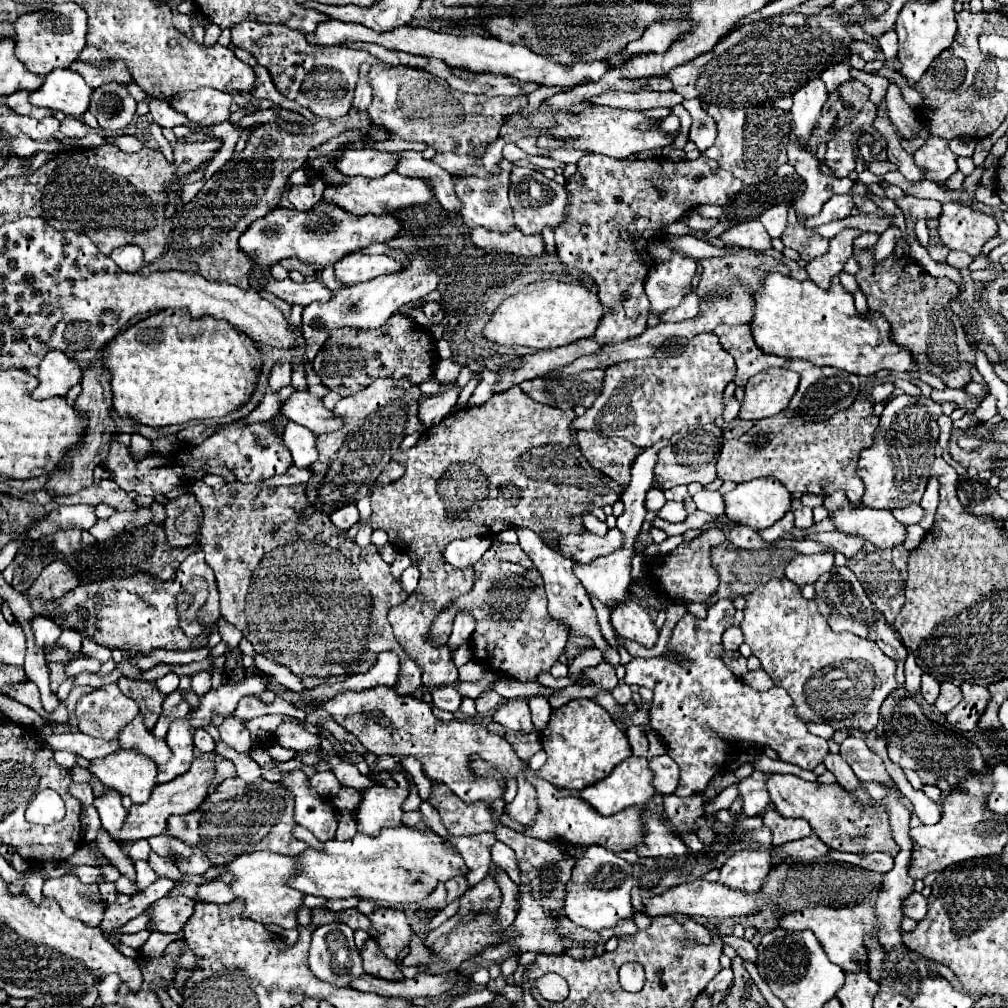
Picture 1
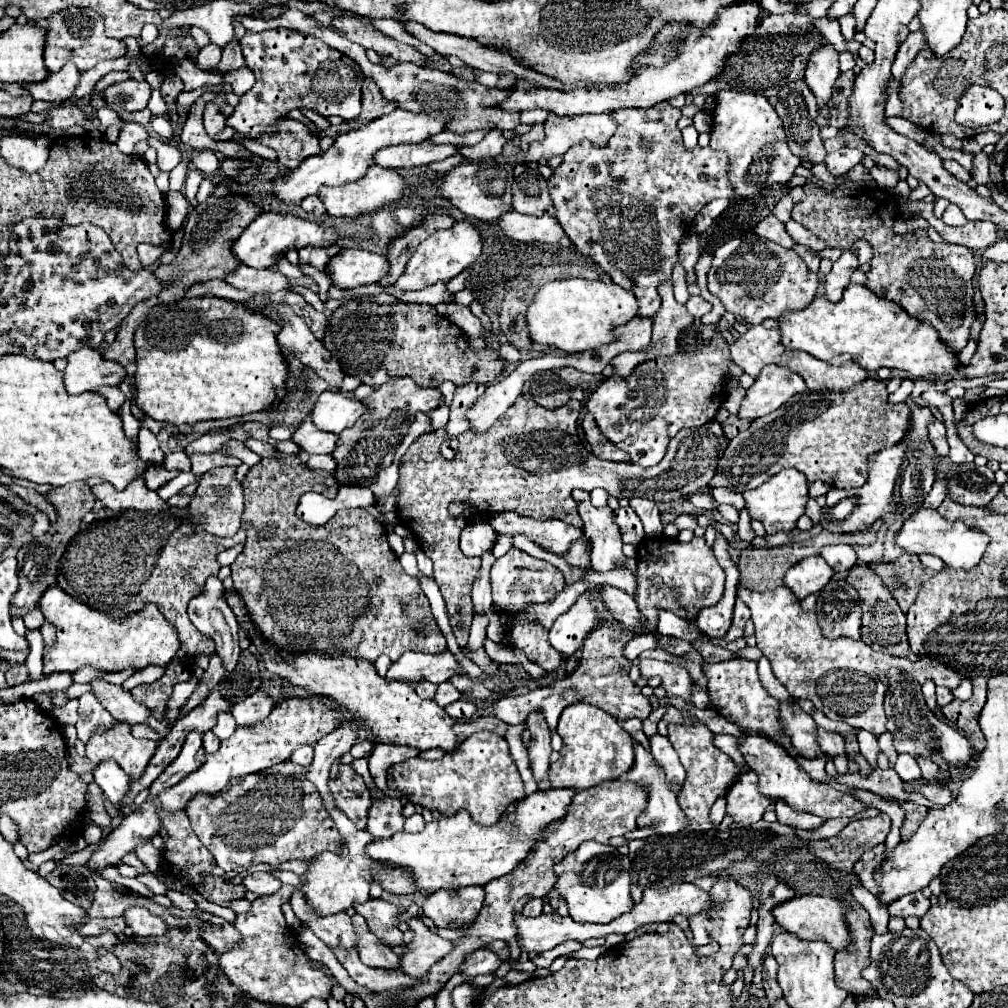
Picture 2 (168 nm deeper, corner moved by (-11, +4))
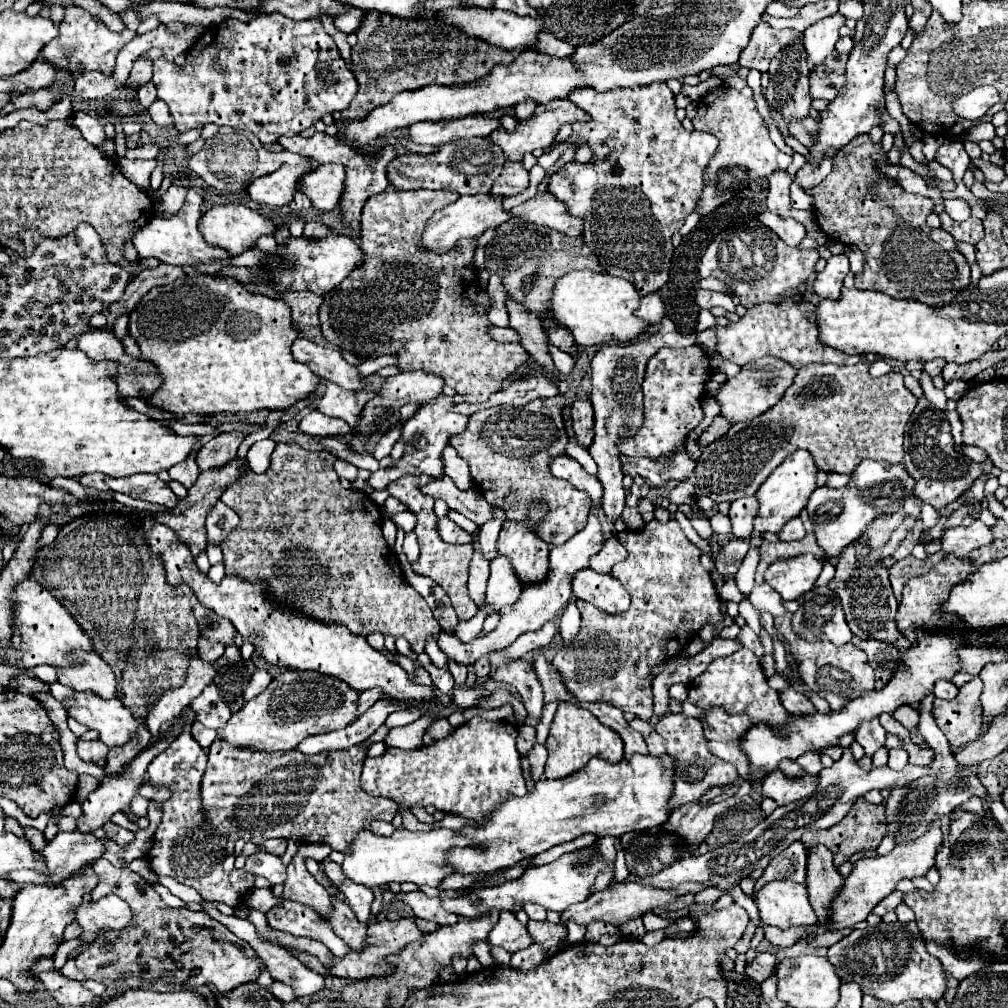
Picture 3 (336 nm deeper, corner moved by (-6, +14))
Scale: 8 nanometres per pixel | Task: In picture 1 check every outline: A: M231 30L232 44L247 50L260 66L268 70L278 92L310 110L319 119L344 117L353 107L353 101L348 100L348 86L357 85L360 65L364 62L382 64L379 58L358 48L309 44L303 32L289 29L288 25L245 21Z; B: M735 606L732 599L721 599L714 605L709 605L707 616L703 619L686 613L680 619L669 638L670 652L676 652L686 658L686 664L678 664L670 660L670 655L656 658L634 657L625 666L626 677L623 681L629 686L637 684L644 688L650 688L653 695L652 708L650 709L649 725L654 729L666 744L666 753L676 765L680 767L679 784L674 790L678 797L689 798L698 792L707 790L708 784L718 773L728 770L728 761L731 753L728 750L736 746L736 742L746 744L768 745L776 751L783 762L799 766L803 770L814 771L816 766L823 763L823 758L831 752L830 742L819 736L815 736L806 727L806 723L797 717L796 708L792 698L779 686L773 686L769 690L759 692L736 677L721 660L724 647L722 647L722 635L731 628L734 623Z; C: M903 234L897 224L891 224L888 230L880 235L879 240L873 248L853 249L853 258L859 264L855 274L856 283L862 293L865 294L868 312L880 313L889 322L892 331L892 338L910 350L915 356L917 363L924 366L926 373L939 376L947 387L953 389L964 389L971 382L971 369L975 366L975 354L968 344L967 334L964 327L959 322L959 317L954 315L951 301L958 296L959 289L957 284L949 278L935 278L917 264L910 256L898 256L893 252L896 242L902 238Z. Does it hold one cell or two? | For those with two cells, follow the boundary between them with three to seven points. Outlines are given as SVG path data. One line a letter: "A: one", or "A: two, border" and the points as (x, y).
A: one
B: one
C: two, border (873, 247), (874, 257), (877, 260), (886, 257), (892, 250)

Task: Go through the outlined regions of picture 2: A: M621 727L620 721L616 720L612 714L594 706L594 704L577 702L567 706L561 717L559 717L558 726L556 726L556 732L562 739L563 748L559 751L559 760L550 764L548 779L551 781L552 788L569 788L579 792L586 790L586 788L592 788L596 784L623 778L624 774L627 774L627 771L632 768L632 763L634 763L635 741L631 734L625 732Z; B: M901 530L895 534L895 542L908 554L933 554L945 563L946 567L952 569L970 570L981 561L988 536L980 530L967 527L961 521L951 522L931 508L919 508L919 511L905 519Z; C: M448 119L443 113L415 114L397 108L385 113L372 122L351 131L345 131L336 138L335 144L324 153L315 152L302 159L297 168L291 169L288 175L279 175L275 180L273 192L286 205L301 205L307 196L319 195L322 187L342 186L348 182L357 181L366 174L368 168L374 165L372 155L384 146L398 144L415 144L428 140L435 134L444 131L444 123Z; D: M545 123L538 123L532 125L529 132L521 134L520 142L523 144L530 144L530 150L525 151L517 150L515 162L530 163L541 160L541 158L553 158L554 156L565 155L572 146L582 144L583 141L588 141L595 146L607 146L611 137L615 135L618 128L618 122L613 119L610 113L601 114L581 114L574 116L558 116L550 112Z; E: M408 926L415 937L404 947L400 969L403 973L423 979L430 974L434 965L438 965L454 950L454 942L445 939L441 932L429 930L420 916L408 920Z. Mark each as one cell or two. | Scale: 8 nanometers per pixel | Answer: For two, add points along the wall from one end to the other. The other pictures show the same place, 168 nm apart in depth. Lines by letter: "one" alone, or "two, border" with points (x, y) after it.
A: one
B: one
C: one
D: two, border (544, 123), (543, 139), (534, 141), (530, 145)
E: one

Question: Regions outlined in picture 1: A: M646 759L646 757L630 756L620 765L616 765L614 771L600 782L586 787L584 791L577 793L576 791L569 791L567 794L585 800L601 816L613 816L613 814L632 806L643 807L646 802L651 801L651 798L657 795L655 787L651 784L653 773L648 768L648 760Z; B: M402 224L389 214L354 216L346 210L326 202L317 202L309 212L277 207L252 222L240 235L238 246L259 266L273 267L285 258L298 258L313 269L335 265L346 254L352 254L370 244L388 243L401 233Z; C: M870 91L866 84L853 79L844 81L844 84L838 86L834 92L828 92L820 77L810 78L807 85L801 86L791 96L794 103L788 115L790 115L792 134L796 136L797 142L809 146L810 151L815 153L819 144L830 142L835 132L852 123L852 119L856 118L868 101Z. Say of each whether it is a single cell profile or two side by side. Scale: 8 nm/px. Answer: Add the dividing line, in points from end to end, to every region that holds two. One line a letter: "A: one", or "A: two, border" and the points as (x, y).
A: one
B: one
C: two, border (829, 92), (820, 110), (818, 120), (813, 125), (810, 137), (806, 143), (807, 145)

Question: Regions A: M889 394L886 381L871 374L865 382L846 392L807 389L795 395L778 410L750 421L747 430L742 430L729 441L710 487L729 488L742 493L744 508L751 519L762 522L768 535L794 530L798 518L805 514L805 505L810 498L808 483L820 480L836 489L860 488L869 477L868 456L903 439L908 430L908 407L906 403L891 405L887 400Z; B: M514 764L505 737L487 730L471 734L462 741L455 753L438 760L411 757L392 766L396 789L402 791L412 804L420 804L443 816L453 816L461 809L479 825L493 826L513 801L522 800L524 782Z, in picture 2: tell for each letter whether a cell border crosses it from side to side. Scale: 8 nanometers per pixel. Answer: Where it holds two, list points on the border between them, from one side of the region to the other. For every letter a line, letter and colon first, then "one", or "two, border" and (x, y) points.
A: two, border (808, 482), (801, 472), (786, 467), (758, 486), (746, 489), (742, 493)
B: one

